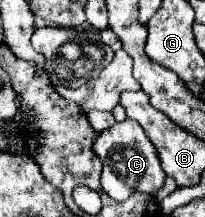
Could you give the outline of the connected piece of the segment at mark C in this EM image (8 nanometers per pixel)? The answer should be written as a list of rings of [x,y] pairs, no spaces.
[[[125,120],[101,132],[99,140],[95,140],[95,154],[103,162],[101,190],[113,200],[127,200],[135,190],[147,196],[155,196],[165,184],[167,176],[159,164],[155,146],[147,140],[143,128],[139,128],[139,124],[135,124],[133,120]]]

